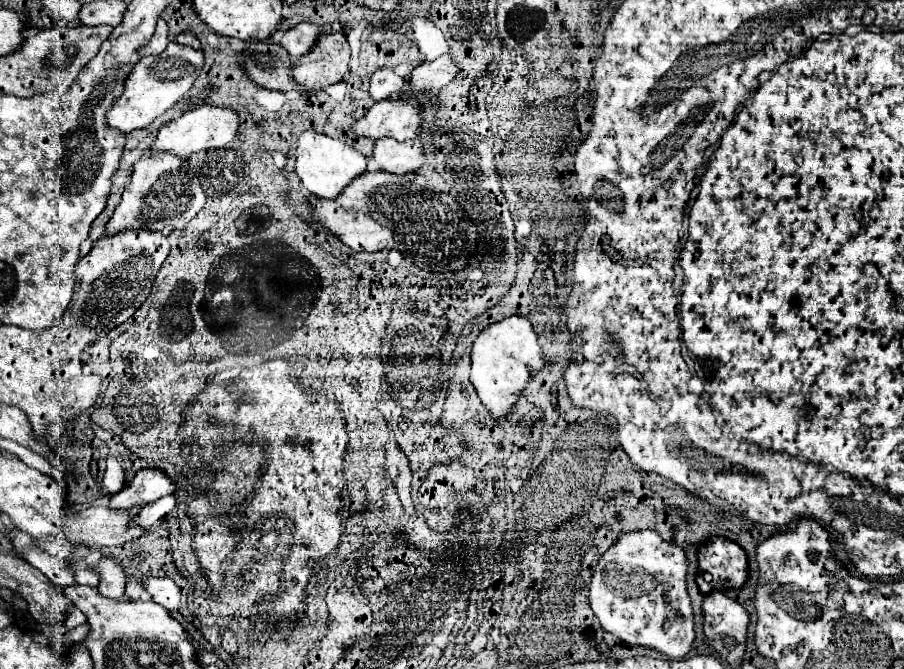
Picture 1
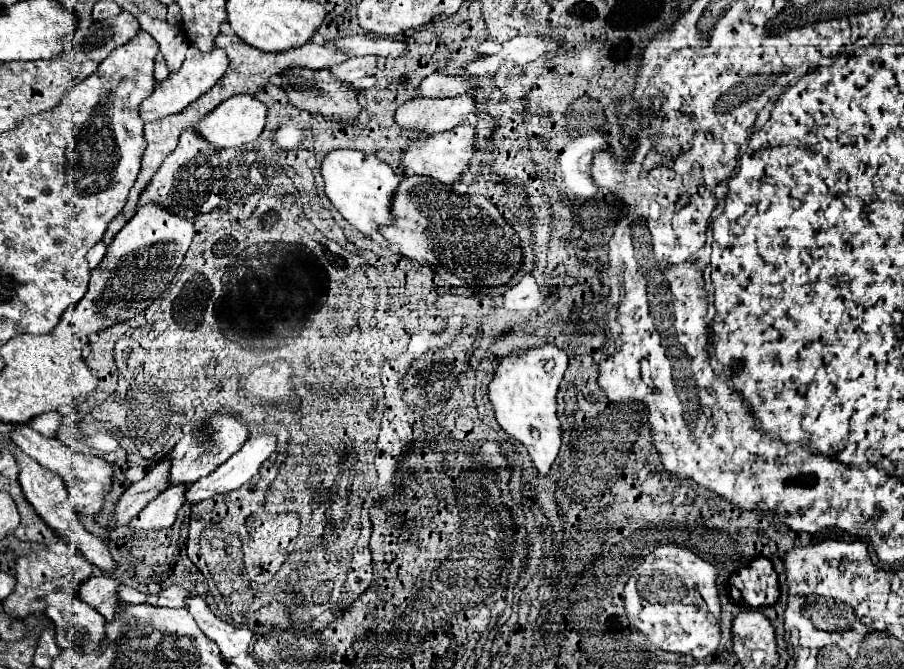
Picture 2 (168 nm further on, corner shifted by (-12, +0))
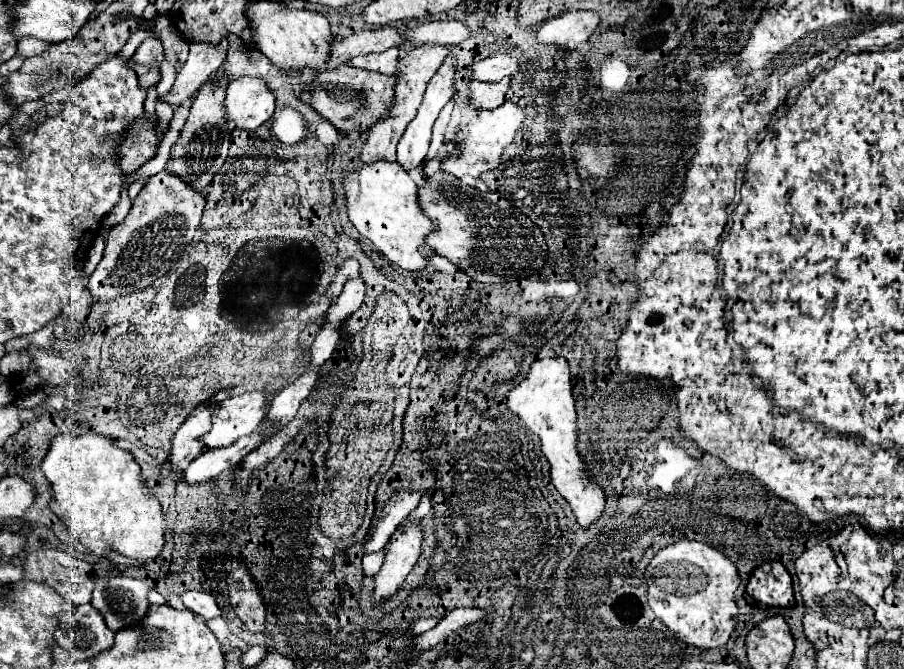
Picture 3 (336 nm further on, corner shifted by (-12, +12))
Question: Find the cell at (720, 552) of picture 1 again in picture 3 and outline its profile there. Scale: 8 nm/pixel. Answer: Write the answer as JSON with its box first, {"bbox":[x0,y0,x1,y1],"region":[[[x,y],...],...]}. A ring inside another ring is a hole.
{"bbox":[746,561,796,609],"region":[[[778,561],[754,569],[750,583],[746,587],[746,597],[750,599],[752,605],[760,609],[796,605],[792,591],[792,577],[786,571],[786,567]]]}

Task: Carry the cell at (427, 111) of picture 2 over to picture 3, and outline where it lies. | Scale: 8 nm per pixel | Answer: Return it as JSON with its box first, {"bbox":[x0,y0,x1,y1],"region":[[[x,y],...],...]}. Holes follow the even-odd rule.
{"bbox":[470,77,510,109],"region":[[[504,77],[496,83],[472,81],[470,83],[470,105],[476,109],[496,109],[506,101],[506,93],[510,87],[510,77]]]}

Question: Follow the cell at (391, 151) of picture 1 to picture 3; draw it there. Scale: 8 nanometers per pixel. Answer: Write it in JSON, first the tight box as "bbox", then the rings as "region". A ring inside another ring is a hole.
{"bbox":[442,101,526,179],"region":[[[506,101],[498,109],[480,111],[478,119],[466,127],[464,145],[458,147],[458,155],[446,157],[442,161],[442,169],[446,173],[458,177],[458,179],[464,179],[464,177],[478,179],[482,173],[496,169],[498,163],[500,163],[500,157],[502,157],[502,149],[508,147],[514,141],[518,129],[524,125],[524,119],[526,119],[524,109],[518,107],[518,105],[514,105],[512,101]]]}

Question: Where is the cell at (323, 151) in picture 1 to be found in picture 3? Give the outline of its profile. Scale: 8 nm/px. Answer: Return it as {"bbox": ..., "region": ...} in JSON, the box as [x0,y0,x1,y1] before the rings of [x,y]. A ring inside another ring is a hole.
{"bbox":[344,163,436,271],"region":[[[398,163],[362,165],[362,171],[344,175],[348,199],[348,217],[362,237],[366,237],[382,257],[404,271],[422,271],[428,267],[432,249],[426,249],[426,235],[436,231],[436,223],[424,215],[418,205],[418,187]]]}

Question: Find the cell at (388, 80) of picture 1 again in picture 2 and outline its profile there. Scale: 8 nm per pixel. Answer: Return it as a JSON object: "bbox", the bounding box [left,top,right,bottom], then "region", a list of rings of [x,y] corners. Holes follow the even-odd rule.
{"bbox":[418,73,472,97],"region":[[[432,73],[422,79],[418,87],[418,97],[456,97],[472,89],[472,83],[464,77]]]}

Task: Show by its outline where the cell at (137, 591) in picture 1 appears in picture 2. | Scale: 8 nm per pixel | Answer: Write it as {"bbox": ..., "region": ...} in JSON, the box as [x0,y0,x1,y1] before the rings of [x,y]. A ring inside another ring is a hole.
{"bbox":[156,585,190,607],"region":[[[172,585],[156,595],[156,603],[164,605],[164,607],[184,607],[184,597],[188,597],[188,595],[190,593],[184,587]]]}

